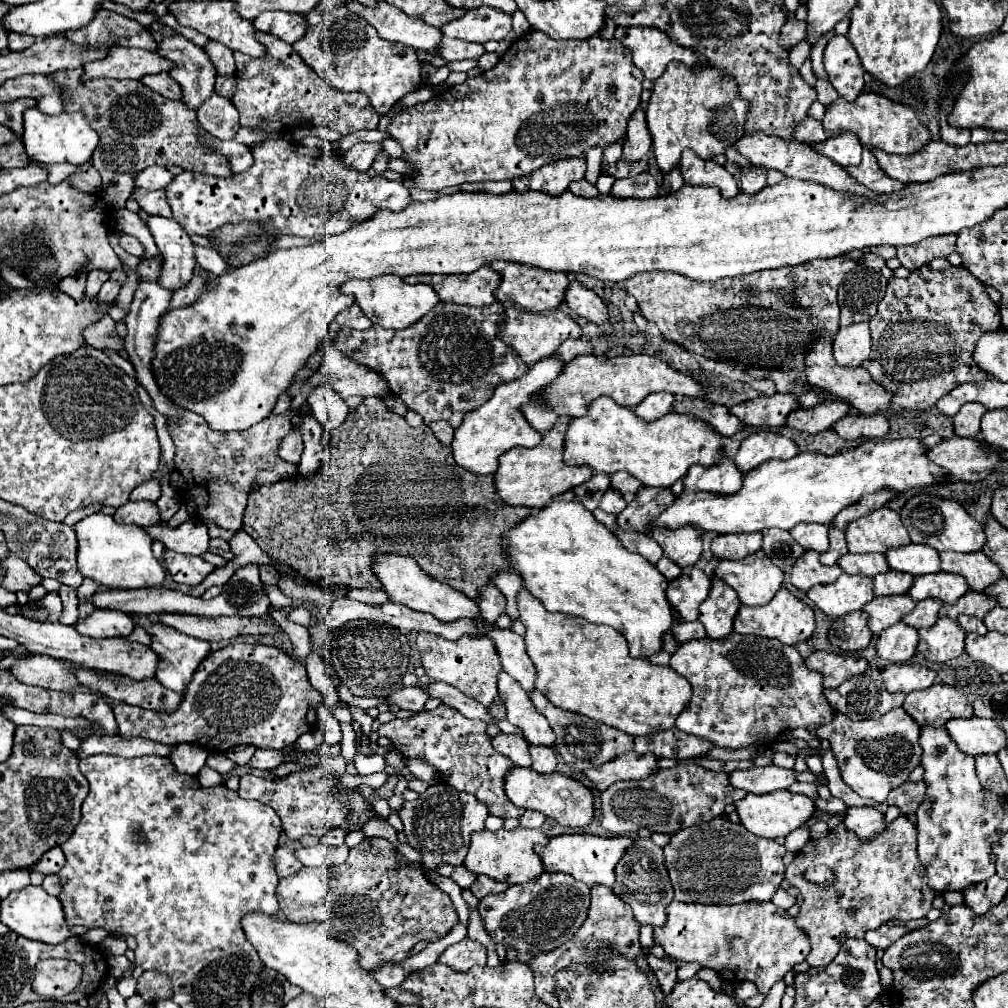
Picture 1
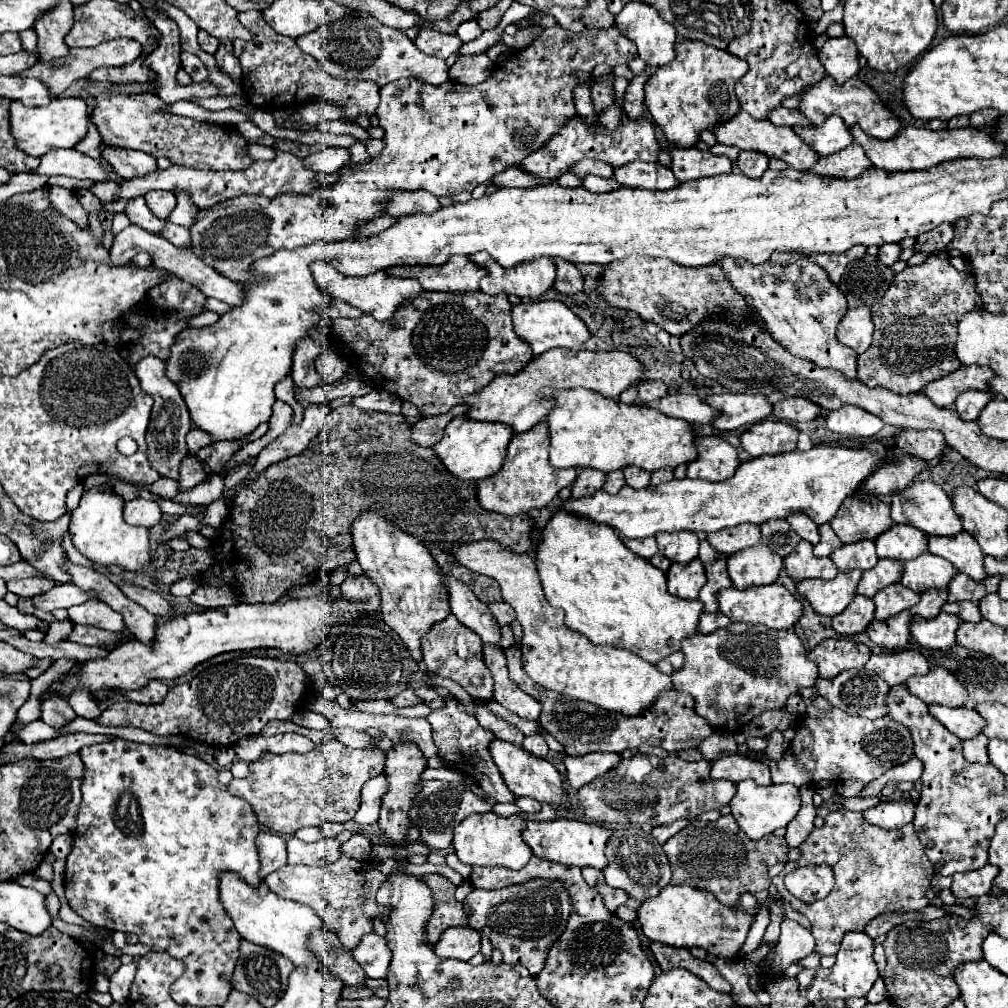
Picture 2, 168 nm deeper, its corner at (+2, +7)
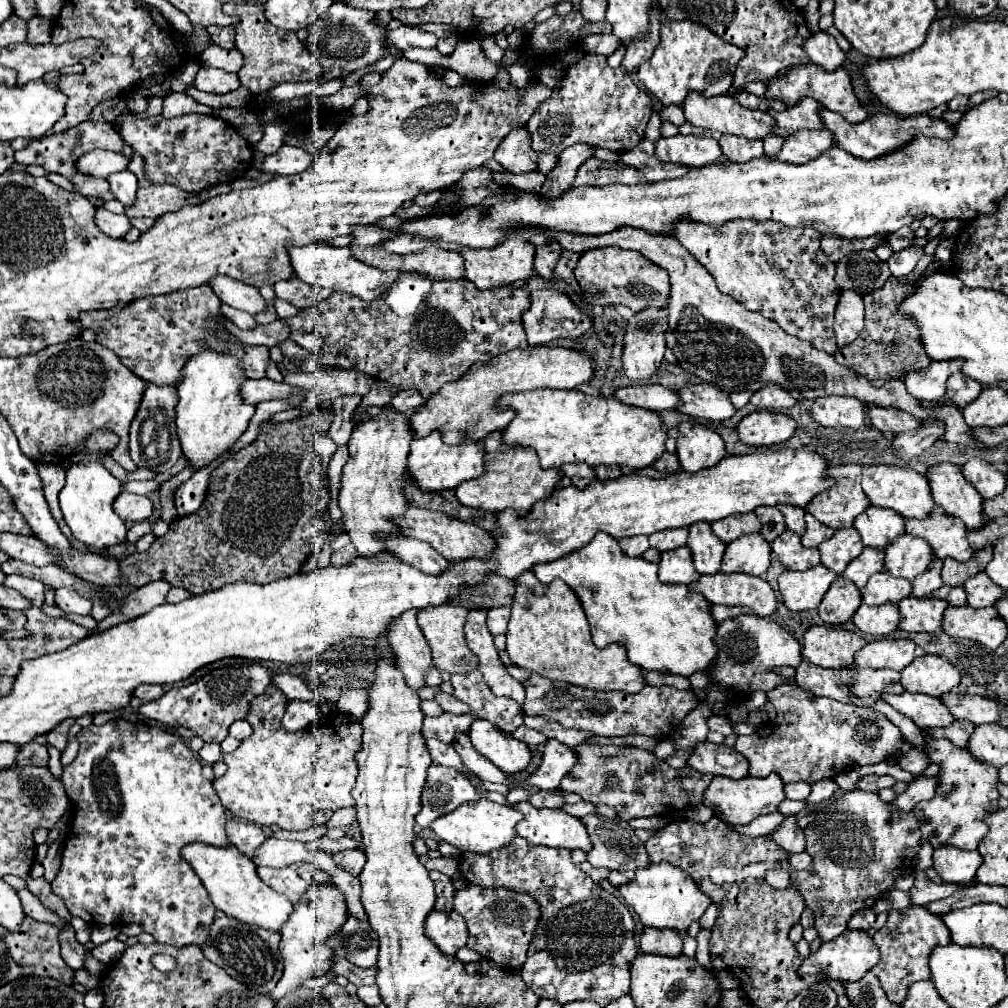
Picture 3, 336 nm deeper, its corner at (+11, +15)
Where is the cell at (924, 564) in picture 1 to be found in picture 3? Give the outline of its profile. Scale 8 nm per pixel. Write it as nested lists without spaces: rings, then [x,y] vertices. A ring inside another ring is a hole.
[[[868,506],[868,510],[854,520],[854,528],[860,532],[864,546],[886,548],[894,538],[904,534],[904,516],[892,510]]]

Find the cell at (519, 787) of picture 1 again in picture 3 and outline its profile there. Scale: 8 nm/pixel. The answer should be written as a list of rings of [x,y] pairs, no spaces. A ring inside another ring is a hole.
[[[476,718],[468,734],[474,748],[506,774],[522,772],[532,758],[524,742],[512,738],[512,734],[498,730],[494,724],[486,720]]]

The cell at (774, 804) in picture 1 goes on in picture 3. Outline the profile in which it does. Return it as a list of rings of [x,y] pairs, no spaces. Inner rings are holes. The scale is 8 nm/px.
[[[770,774],[766,778],[740,778],[740,780],[730,780],[730,778],[720,778],[716,776],[710,786],[704,792],[704,800],[702,804],[712,808],[714,814],[724,820],[726,824],[748,824],[758,816],[770,814],[778,808],[778,804],[784,800],[784,784],[780,780],[780,776]]]

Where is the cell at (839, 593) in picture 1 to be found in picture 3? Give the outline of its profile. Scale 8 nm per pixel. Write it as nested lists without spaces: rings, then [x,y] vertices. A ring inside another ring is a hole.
[[[818,564],[816,568],[808,568],[804,572],[782,572],[778,576],[778,590],[784,606],[792,612],[818,608],[836,576],[836,572],[824,568],[822,564]]]

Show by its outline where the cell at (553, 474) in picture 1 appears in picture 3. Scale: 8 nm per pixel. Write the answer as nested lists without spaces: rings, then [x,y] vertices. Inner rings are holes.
[[[492,432],[484,438],[484,474],[474,480],[466,480],[456,488],[456,498],[460,504],[470,508],[484,508],[500,512],[504,508],[514,508],[522,518],[526,516],[536,500],[550,496],[552,488],[560,480],[560,470],[542,470],[536,452],[522,446],[506,446],[502,442],[502,432]]]

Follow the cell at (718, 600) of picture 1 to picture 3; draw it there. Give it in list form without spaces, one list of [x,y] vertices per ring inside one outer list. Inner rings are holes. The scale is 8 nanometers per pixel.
[[[704,520],[696,522],[688,530],[690,530],[688,546],[692,550],[696,570],[702,574],[720,572],[720,562],[722,562],[722,554],[724,554],[726,544],[716,540],[716,536],[712,536],[710,522],[704,522]]]

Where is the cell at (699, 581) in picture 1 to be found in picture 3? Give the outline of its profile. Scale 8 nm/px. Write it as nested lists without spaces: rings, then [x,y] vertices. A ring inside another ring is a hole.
[[[688,546],[668,550],[662,554],[662,560],[660,560],[660,580],[662,582],[690,586],[698,578],[700,574],[696,572],[696,568],[692,568],[692,552],[688,552]]]

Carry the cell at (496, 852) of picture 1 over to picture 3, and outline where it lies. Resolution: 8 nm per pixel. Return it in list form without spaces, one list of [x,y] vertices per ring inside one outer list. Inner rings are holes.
[[[480,798],[476,802],[462,804],[448,816],[440,816],[440,820],[434,820],[430,824],[430,830],[444,842],[460,848],[462,852],[490,852],[500,850],[516,836],[514,826],[520,822],[520,812],[516,812],[512,806],[502,806],[492,800]]]

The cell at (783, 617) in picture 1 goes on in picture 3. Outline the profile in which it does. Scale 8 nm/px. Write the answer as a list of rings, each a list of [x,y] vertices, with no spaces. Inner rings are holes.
[[[718,572],[716,576],[700,576],[698,582],[688,586],[692,592],[706,596],[712,604],[726,604],[726,606],[750,606],[756,610],[758,616],[770,616],[776,610],[776,596],[770,584],[762,578],[748,576],[748,574],[724,574]]]

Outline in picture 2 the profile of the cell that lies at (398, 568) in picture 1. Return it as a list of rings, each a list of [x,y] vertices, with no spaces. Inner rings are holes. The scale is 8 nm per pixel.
[[[365,512],[351,528],[353,550],[365,574],[377,584],[381,592],[381,618],[387,622],[407,644],[413,658],[421,660],[421,636],[433,624],[445,620],[451,612],[449,592],[441,580],[441,570],[429,550],[411,534],[393,528],[377,512]]]

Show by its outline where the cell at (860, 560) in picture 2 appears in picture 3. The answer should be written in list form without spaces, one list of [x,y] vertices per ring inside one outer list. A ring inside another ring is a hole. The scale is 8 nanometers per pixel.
[[[838,528],[830,540],[824,540],[818,546],[818,550],[822,554],[822,564],[828,570],[842,574],[846,564],[856,556],[860,556],[864,546],[860,542],[856,528]]]

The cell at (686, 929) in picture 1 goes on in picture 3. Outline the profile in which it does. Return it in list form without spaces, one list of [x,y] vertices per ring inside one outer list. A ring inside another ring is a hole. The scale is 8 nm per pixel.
[[[668,862],[650,864],[648,868],[636,870],[630,882],[618,886],[618,892],[626,900],[626,904],[640,916],[644,926],[672,928],[680,932],[684,932],[692,922],[696,922],[712,902],[706,894],[700,892],[696,882],[684,870]]]

